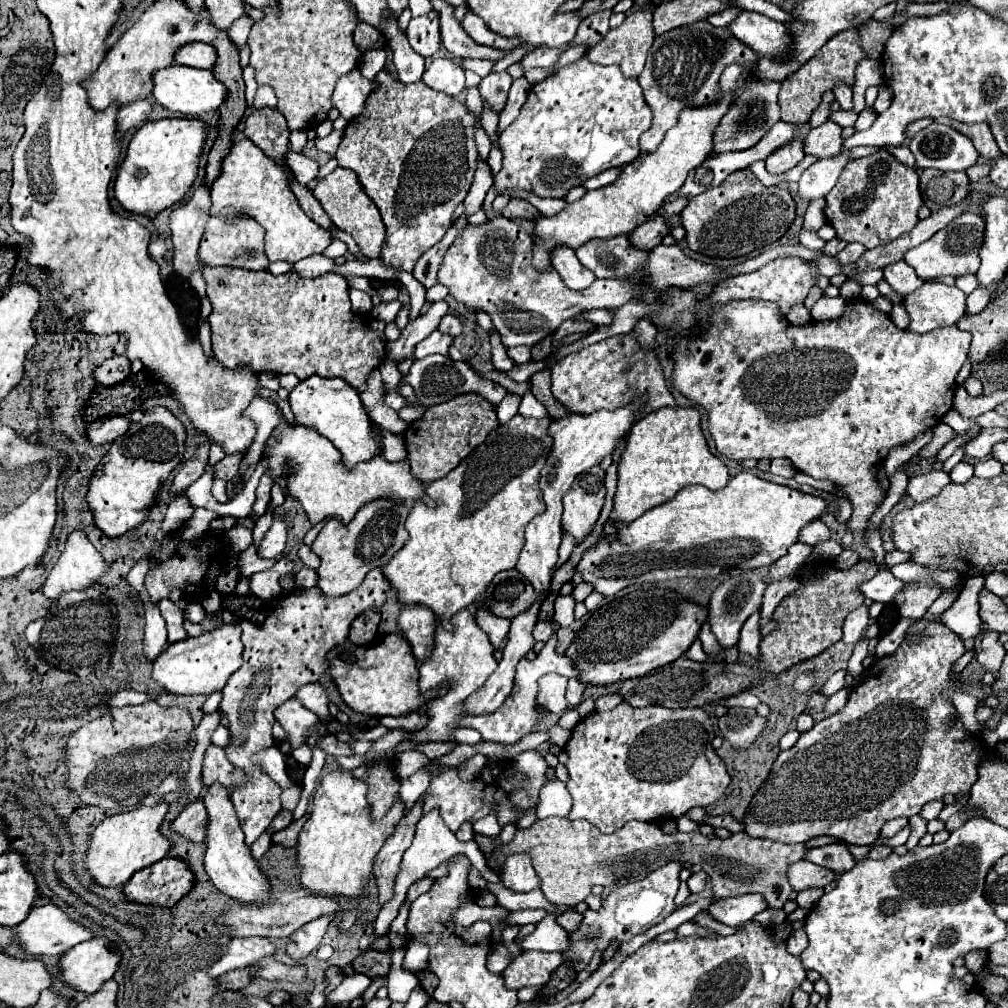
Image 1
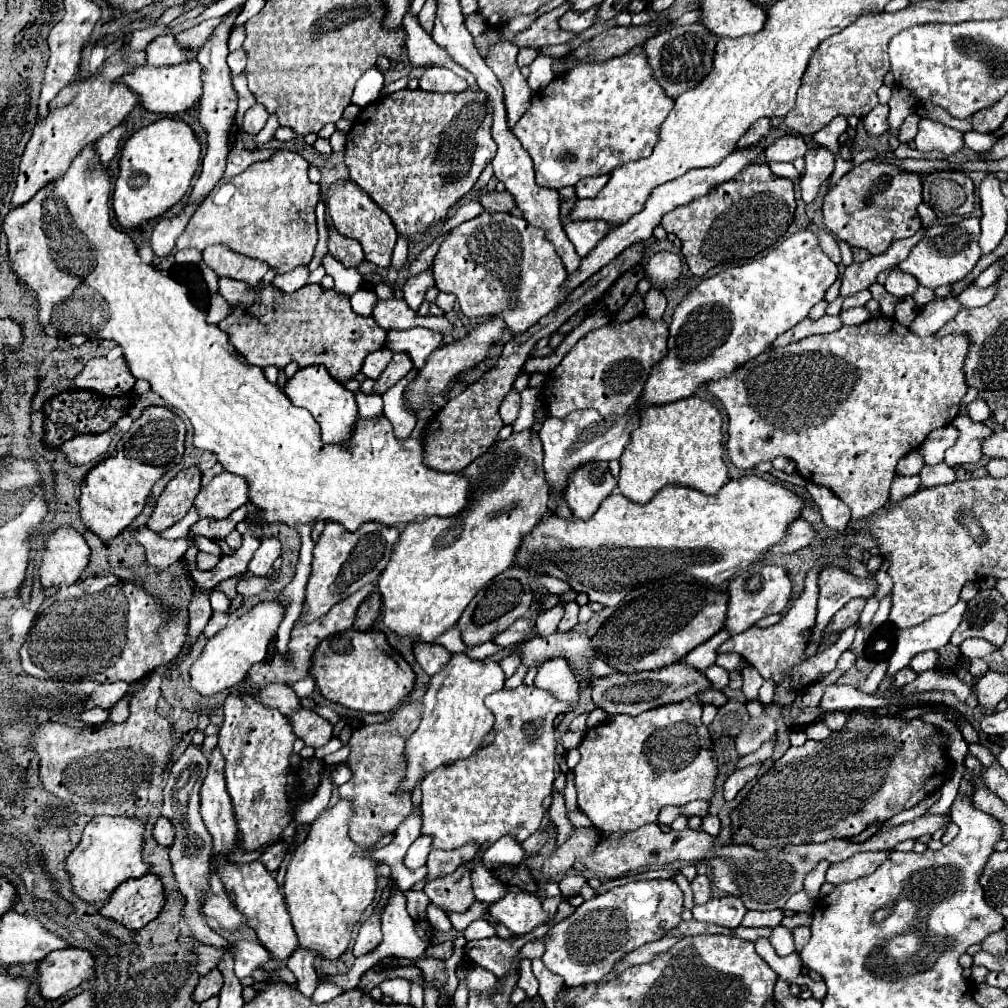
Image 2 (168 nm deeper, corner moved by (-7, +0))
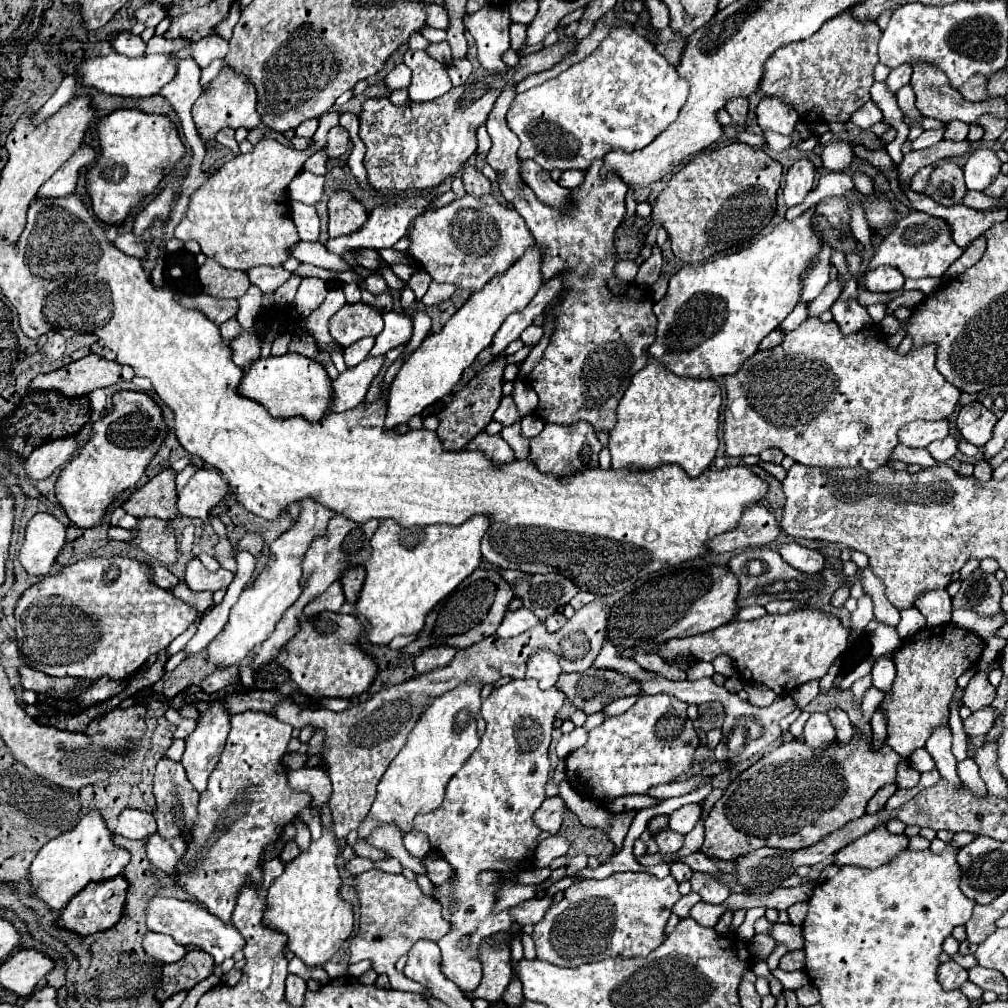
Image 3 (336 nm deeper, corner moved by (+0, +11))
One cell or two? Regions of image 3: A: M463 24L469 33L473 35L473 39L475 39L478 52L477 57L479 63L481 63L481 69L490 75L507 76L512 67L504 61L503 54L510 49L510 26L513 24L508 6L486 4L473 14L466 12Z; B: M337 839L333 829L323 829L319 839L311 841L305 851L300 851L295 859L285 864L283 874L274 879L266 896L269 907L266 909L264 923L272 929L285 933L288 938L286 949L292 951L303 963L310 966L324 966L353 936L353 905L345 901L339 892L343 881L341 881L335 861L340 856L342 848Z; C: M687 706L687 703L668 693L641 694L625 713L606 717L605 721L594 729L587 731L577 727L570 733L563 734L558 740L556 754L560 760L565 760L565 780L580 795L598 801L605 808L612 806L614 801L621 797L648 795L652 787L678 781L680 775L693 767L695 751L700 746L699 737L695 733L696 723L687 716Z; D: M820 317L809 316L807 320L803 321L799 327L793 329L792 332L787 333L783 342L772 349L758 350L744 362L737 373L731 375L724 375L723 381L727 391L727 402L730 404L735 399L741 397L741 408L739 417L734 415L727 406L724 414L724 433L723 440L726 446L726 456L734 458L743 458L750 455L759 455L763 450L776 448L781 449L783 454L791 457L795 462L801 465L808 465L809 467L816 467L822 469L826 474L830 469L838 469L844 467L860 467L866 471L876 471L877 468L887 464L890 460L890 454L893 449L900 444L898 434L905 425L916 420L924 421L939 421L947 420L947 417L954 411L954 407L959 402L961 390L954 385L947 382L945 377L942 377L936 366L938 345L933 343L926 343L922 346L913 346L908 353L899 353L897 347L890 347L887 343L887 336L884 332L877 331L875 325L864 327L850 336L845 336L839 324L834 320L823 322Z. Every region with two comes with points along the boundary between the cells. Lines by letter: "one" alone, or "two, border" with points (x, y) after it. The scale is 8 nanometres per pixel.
A: one
B: one
C: two, border (588, 731), (586, 741), (564, 759)
D: one

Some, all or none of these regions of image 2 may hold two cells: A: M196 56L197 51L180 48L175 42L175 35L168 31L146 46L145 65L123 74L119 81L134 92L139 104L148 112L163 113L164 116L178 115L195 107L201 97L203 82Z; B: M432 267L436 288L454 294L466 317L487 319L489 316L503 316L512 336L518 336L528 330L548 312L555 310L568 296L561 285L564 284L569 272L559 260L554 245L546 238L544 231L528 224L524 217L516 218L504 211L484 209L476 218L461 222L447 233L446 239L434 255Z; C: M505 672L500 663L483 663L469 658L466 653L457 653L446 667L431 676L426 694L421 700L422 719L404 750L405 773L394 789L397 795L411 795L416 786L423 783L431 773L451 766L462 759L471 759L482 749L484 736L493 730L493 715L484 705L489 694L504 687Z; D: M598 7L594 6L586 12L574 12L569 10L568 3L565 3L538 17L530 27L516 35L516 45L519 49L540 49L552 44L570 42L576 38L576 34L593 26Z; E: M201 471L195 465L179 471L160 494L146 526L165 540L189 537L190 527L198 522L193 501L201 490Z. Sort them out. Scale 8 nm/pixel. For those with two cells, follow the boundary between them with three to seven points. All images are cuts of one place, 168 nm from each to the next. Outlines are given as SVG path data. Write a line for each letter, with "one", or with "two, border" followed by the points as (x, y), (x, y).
A: two, border (194, 59), (172, 65), (145, 65)
B: one
C: one
D: two, border (569, 11), (566, 11), (557, 20), (557, 23), (561, 29), (576, 33)
E: two, border (192, 509), (181, 520), (158, 533)

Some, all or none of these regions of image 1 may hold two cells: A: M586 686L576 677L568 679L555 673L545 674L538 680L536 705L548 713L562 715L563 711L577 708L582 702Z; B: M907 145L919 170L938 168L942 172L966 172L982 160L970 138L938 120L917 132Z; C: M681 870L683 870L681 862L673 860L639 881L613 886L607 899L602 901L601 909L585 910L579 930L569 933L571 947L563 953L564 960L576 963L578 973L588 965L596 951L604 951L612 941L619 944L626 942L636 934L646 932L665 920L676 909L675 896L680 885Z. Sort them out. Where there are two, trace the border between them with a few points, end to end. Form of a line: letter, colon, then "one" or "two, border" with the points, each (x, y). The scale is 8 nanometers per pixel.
A: two, border (568, 679), (564, 692), (564, 699), (568, 708)
B: one
C: one

